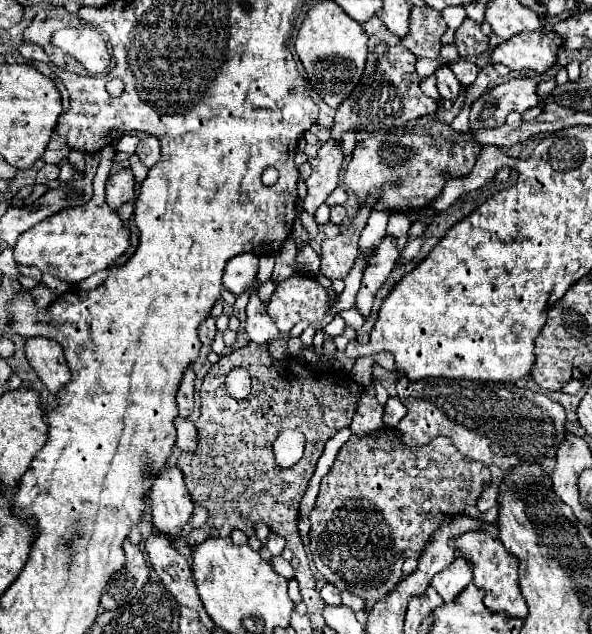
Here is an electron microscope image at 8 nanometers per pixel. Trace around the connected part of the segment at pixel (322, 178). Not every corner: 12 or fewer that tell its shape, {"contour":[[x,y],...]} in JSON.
{"contour":[[329,138],[308,159],[303,208],[317,206],[337,188],[343,166],[341,142]]}

